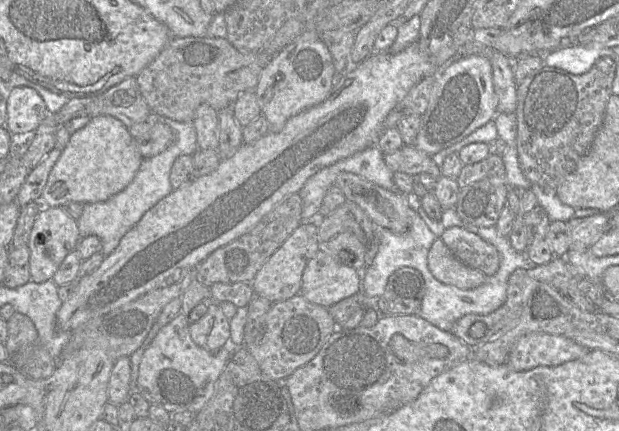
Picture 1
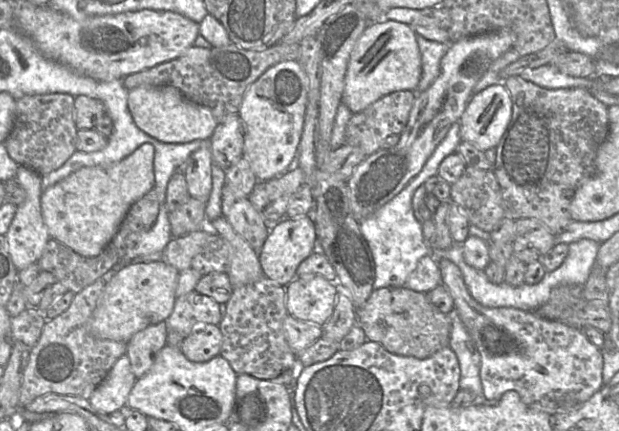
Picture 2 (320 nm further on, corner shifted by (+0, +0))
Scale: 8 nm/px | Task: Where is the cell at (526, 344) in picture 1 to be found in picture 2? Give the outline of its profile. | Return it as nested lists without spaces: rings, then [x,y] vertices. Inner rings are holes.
[[[441,259],[438,266],[442,284],[454,300],[454,312],[463,322],[480,354],[480,380],[482,398],[487,403],[497,402],[510,390],[516,391],[528,407],[548,414],[564,413],[589,400],[602,386],[602,350],[593,345],[583,330],[570,327],[560,321],[548,320],[532,311],[512,307],[485,307],[468,292],[462,272],[449,259]]]

